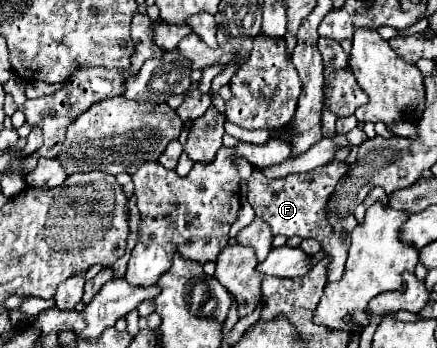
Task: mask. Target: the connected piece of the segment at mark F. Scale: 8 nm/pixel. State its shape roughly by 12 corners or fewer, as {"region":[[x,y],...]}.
{"region":[[331,161],[267,179],[253,169],[247,201],[273,235],[321,241],[337,281],[349,235],[335,233],[327,203],[347,173]]}

